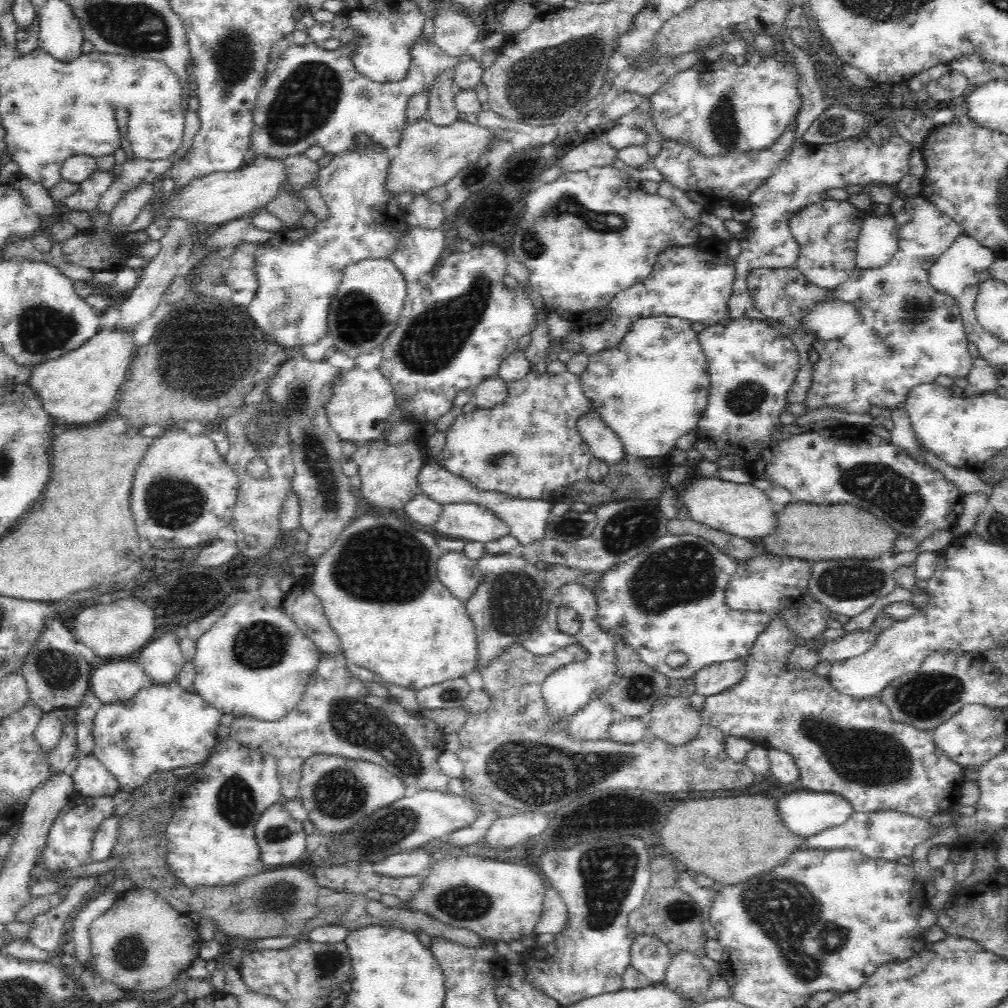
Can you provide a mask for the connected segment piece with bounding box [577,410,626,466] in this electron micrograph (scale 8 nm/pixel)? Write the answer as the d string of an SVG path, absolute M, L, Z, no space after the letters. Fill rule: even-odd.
M596 411L580 416L577 431L592 459L602 461L606 466L614 466L624 460L626 455L621 440Z

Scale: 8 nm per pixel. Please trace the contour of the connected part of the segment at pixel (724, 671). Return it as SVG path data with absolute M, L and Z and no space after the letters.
M730 661L710 664L693 674L695 693L700 696L720 694L738 684L745 673L745 661Z

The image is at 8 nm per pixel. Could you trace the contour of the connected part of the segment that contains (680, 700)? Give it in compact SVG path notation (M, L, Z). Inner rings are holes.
M682 696L660 697L649 715L646 732L671 746L692 742L702 725L699 711Z

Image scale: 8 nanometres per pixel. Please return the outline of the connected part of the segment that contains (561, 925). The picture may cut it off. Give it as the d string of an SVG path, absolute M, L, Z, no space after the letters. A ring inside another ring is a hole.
M547 886L541 917L536 925L535 934L551 934L555 938L568 928L568 911L560 895Z

